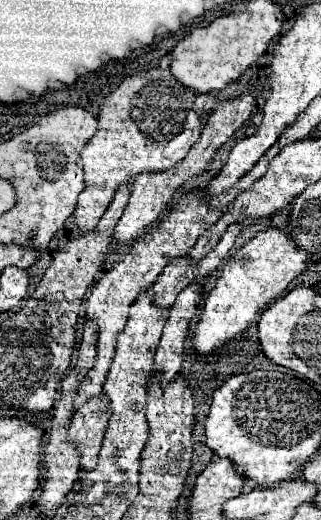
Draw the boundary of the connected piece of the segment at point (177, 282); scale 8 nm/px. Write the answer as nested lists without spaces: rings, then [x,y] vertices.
[[[188,257],[170,261],[170,265],[166,265],[166,269],[158,275],[158,279],[150,289],[154,297],[154,307],[170,309],[174,305],[176,295],[194,281],[196,271],[198,271],[198,265],[190,265]]]

